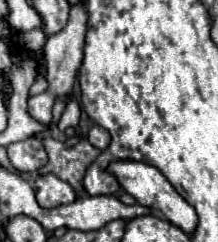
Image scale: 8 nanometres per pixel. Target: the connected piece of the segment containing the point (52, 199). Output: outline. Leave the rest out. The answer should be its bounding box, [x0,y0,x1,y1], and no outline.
[34,175,76,207]

